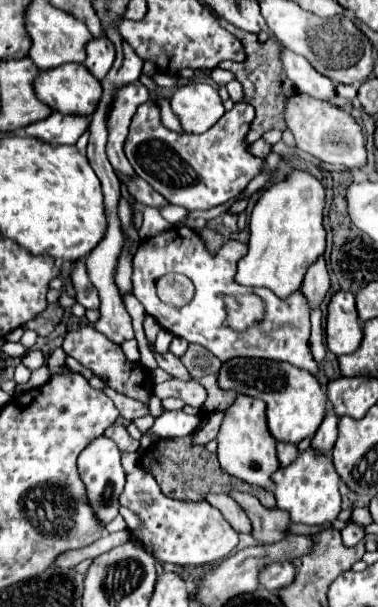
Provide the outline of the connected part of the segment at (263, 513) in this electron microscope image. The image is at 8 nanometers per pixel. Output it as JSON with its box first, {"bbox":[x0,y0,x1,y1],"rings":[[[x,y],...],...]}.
{"bbox":[231,492,291,544],"rings":[[[233,492],[231,498],[235,498],[241,508],[247,512],[251,524],[253,524],[253,538],[259,544],[275,544],[287,536],[287,528],[291,524],[289,514],[279,508],[265,508],[257,498],[243,492]]]}

